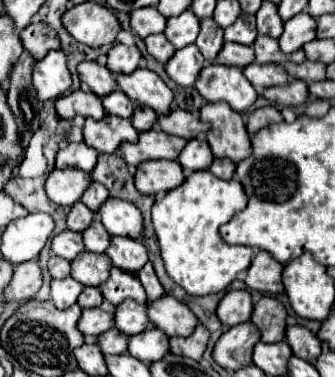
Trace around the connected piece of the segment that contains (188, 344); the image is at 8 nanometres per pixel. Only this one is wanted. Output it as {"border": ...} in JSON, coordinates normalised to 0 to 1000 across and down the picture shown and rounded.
{"border":[[[588,859],[576,886],[546,897],[546,891],[516,891],[504,902],[504,928],[528,944],[558,944],[558,950],[576,950],[576,955],[594,955],[618,923],[618,907],[624,907],[624,886],[618,886],[618,870]]]}

